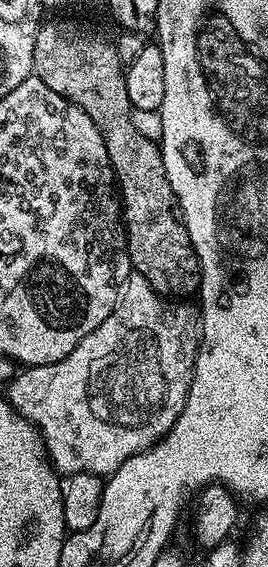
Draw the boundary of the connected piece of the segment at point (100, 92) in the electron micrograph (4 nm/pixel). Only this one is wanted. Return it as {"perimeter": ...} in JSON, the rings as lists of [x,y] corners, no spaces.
{"perimeter":[[[46,19],[35,34],[35,54],[33,55],[33,75],[43,82],[43,86],[51,86],[51,90],[55,90],[55,94],[59,94],[63,98],[67,98],[75,106],[79,106],[79,110],[83,110],[87,114],[87,118],[91,118],[91,122],[95,122],[95,130],[99,130],[99,134],[103,138],[103,146],[107,146],[107,158],[113,167],[113,178],[119,189],[119,195],[123,205],[123,219],[125,221],[125,238],[129,242],[129,263],[132,271],[143,274],[143,278],[147,278],[147,282],[155,291],[163,296],[170,298],[188,297],[189,288],[196,289],[201,279],[201,264],[197,260],[197,255],[193,249],[191,242],[191,234],[187,234],[187,226],[181,220],[181,208],[177,205],[175,198],[175,190],[171,190],[171,182],[167,182],[167,170],[163,166],[163,158],[161,157],[161,149],[158,141],[151,138],[143,138],[143,134],[139,134],[139,130],[135,130],[131,119],[131,109],[129,107],[129,99],[127,98],[127,82],[125,81],[126,65],[119,62],[119,54],[117,53],[117,45],[112,39],[109,40],[101,32],[92,32],[89,28],[84,28],[81,24],[76,24],[73,20],[49,20]]]}

